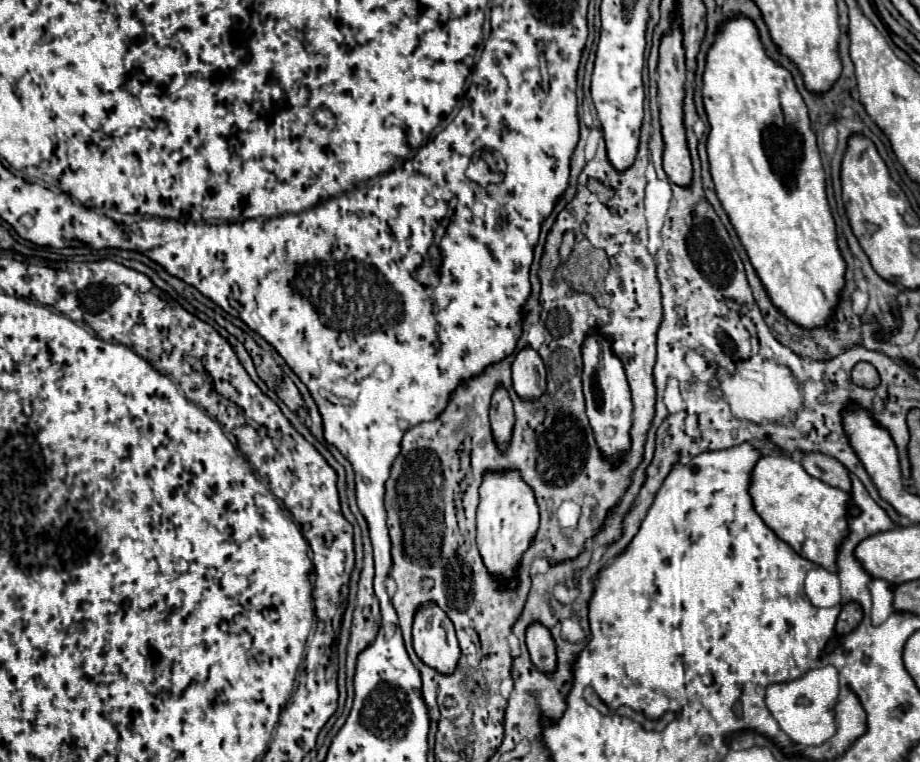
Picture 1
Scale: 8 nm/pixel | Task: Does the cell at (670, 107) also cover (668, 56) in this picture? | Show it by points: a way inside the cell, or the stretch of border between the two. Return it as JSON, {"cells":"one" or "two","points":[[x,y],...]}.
{"cells":"one","points":[[674,93]]}

